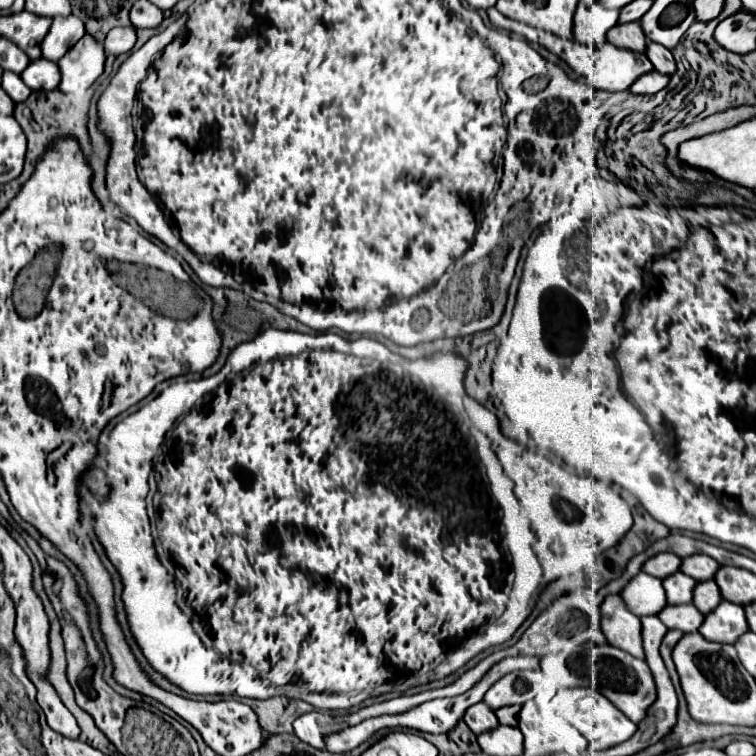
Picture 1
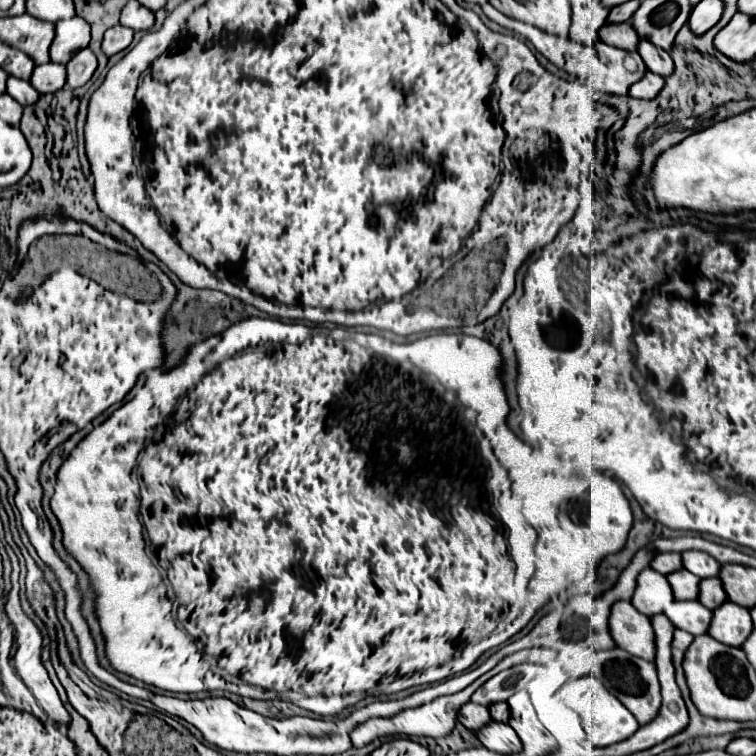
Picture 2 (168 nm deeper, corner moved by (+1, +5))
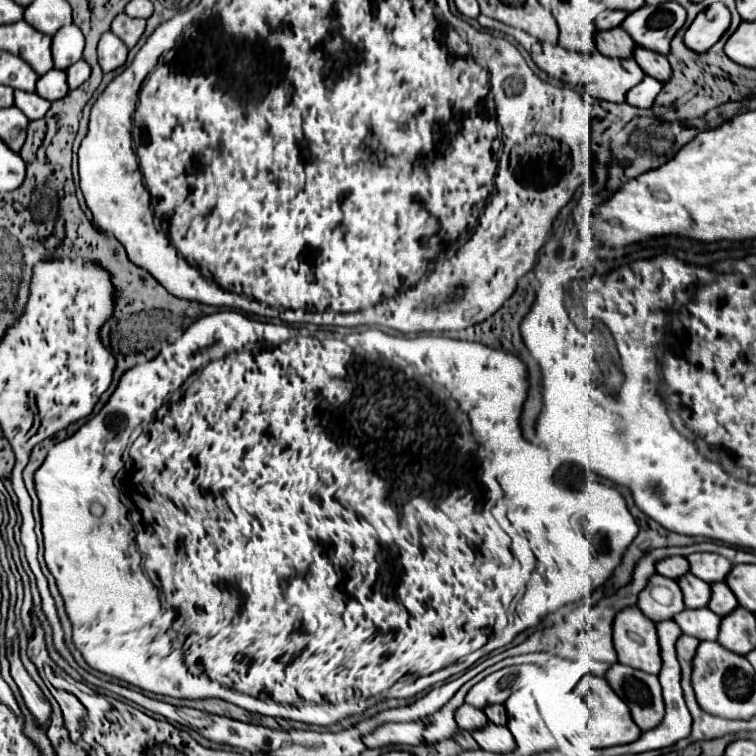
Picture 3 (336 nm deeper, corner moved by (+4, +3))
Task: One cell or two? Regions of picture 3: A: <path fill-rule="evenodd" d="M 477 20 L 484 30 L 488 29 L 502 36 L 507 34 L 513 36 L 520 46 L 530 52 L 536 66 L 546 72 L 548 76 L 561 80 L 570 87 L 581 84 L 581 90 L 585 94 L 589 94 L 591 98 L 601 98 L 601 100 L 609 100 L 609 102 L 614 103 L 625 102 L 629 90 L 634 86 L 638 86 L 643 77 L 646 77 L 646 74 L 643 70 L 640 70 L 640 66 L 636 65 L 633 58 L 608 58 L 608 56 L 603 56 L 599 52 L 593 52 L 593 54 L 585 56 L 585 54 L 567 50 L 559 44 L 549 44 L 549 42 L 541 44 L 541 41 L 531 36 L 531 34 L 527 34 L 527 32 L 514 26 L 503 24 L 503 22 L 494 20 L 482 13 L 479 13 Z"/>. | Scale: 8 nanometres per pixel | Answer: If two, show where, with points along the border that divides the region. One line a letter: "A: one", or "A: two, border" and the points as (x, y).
A: one

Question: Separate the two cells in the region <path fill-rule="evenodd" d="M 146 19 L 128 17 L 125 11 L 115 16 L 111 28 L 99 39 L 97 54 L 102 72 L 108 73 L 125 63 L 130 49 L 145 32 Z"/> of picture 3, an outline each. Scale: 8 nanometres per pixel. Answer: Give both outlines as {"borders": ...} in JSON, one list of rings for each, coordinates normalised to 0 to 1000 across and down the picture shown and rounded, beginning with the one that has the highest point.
{"borders":[[[[160,15],[148,26],[146,40],[157,48],[159,53],[163,53],[168,65],[175,65],[189,48],[193,38],[192,34],[193,25],[169,22],[165,15]]],[[[148,40],[138,42],[131,52],[128,71],[130,82],[135,95],[143,97],[165,83],[168,71],[172,65],[168,65],[163,53],[151,45]]]]}

